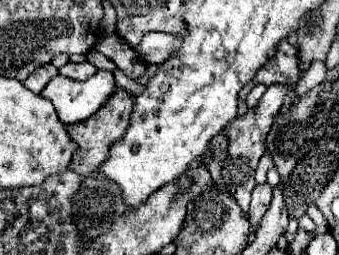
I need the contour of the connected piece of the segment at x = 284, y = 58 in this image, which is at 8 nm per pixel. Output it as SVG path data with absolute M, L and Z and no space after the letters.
M283 41L279 45L279 51L275 55L275 59L271 59L271 63L267 63L265 67L259 69L259 73L255 75L253 83L249 83L247 87L241 89L239 99L245 101L247 93L253 89L253 85L273 85L273 83L281 83L281 85L295 85L295 81L299 81L299 57L297 57L297 49L293 45L289 45L287 41Z

